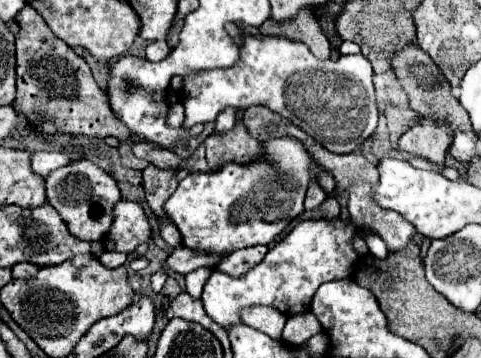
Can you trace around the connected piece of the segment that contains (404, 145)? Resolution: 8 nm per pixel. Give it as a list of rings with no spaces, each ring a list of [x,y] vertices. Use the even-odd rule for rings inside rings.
[[[422,118],[420,126],[414,126],[408,132],[404,132],[398,146],[408,154],[420,156],[436,164],[438,168],[444,168],[444,156],[448,152],[450,140],[452,140],[452,132],[448,130],[448,126]]]

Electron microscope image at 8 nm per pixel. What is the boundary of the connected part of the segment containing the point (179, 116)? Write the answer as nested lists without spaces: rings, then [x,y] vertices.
[[[182,104],[170,106],[168,116],[166,116],[166,124],[172,126],[172,128],[180,128],[182,126],[182,120],[184,120],[184,108],[182,108]]]

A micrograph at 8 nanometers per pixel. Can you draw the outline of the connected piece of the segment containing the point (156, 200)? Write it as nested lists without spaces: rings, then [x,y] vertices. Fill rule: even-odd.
[[[148,166],[144,168],[144,190],[146,190],[146,200],[152,208],[152,212],[166,220],[166,222],[172,222],[168,218],[168,214],[164,212],[164,202],[176,192],[178,188],[178,180],[176,180],[176,172],[178,170],[160,170],[156,166]]]

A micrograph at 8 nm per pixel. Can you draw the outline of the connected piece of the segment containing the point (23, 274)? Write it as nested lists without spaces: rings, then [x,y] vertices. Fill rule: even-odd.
[[[20,262],[20,264],[12,266],[12,276],[14,276],[14,278],[32,278],[32,276],[36,276],[38,270],[40,270],[40,268],[36,268],[34,264]]]

